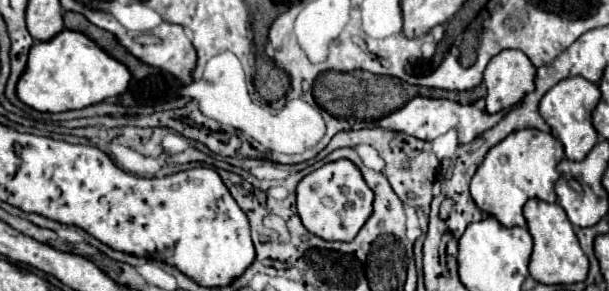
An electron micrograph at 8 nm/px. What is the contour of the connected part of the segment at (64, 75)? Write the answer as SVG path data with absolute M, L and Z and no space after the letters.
M65 28L49 42L33 44L27 70L17 84L17 94L27 106L39 112L69 112L99 104L107 98L117 98L127 90L129 82L131 72L123 62L109 56L83 32Z

